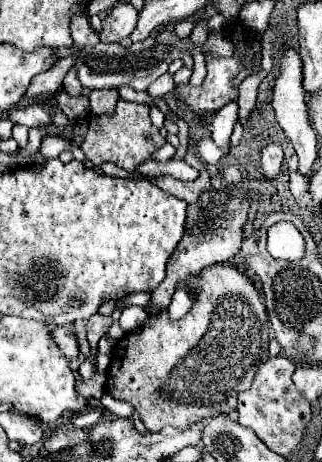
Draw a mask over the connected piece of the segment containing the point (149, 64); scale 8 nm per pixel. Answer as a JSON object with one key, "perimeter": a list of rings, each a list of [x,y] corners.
{"perimeter":[[[163,30],[155,38],[135,42],[127,48],[121,44],[103,44],[103,42],[97,42],[95,46],[85,46],[75,58],[75,68],[79,72],[81,84],[91,90],[117,88],[121,84],[129,84],[135,90],[145,90],[151,82],[155,82],[159,76],[163,76],[167,72],[169,64],[175,58],[179,58],[181,54],[193,56],[191,38],[179,38],[177,34],[169,34],[167,30]]]}

